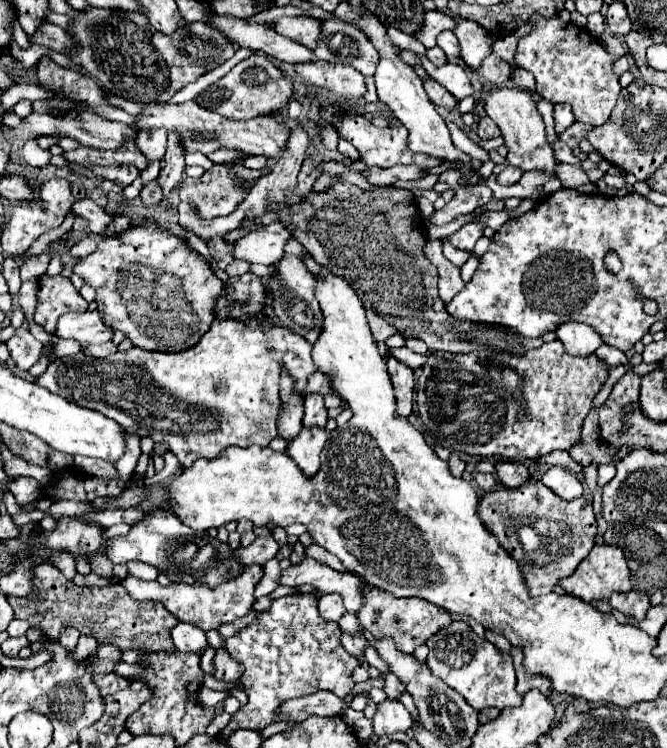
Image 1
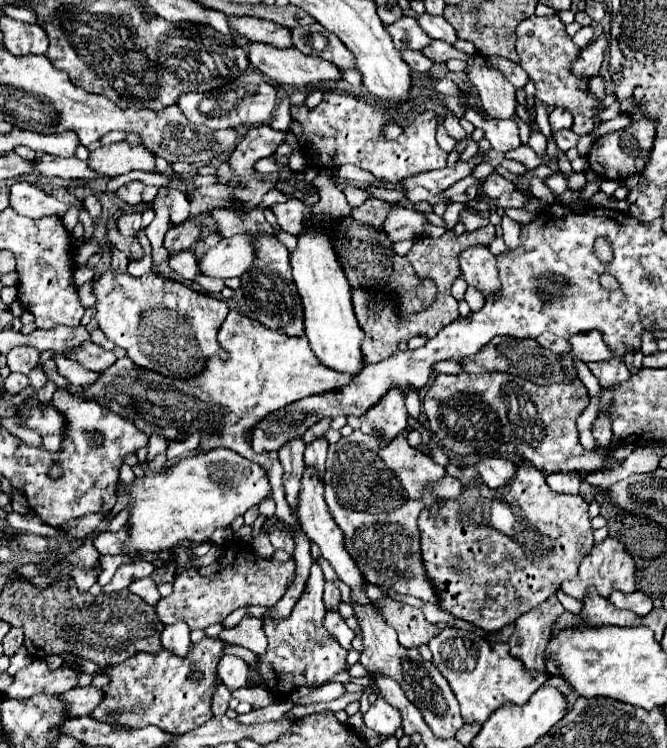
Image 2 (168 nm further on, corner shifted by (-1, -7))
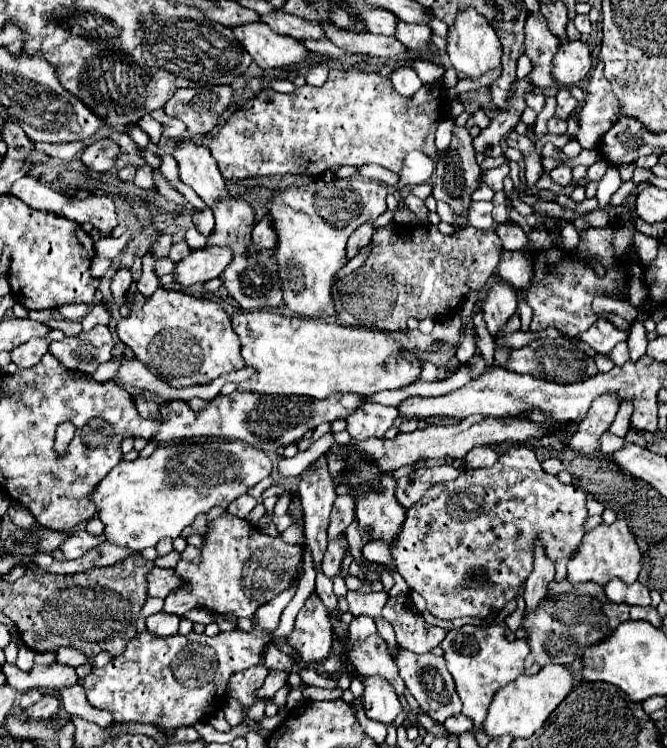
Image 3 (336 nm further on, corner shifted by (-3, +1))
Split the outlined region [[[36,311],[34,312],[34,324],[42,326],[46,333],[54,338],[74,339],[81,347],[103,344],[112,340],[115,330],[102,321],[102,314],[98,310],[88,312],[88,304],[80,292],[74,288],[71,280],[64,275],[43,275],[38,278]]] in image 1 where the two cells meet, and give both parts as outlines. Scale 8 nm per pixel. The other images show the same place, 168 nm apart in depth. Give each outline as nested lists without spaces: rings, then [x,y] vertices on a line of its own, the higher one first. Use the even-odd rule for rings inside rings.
[[[43,275],[38,278],[36,311],[34,324],[42,326],[46,333],[54,336],[55,325],[68,312],[86,312],[88,304],[80,292],[74,288],[71,280],[64,275]]]
[[[98,310],[86,312],[68,312],[60,315],[55,325],[54,338],[74,339],[81,347],[109,342],[115,330],[102,321]]]

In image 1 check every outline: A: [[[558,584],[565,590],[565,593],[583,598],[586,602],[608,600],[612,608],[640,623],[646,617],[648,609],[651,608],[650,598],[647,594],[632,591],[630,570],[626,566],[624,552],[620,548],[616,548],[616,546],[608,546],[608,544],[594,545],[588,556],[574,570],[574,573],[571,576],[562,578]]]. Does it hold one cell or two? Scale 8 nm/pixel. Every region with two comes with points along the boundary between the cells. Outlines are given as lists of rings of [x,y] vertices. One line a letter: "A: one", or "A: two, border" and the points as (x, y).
A: two, border (631, 591), (615, 592), (609, 598), (609, 601)

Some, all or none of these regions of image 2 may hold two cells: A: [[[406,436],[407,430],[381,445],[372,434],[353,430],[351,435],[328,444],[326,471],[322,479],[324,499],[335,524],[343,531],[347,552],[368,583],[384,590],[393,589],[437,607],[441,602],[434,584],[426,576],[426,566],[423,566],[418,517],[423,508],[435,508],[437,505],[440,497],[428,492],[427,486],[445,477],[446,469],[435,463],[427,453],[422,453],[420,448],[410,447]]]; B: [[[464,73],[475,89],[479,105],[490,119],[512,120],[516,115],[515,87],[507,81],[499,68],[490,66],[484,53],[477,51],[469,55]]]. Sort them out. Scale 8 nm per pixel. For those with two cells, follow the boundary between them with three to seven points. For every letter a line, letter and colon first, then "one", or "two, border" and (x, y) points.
A: one
B: one

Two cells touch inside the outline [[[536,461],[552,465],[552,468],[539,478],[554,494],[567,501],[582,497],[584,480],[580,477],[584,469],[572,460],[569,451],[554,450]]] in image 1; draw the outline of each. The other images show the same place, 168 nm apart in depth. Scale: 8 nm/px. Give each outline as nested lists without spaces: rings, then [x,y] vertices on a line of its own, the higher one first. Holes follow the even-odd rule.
[[[554,450],[547,455],[545,454],[545,456],[537,458],[536,461],[539,463],[551,464],[552,467],[558,465],[578,477],[581,477],[584,471],[582,466],[576,464],[576,462],[572,460],[569,451],[566,450]]]
[[[558,465],[550,468],[539,478],[560,498],[569,501],[582,497],[584,480]]]

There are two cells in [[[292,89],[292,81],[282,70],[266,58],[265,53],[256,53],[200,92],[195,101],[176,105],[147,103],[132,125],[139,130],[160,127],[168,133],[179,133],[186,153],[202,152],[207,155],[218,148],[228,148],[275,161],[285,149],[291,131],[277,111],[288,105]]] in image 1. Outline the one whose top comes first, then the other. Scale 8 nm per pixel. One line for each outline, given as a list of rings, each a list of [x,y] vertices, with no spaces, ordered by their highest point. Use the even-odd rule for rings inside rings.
[[[256,53],[236,64],[220,80],[200,92],[195,102],[207,110],[222,114],[223,117],[248,120],[282,110],[292,98],[292,89],[292,81],[282,73],[282,70],[266,58],[265,53]]]
[[[187,101],[176,105],[160,102],[147,103],[143,113],[132,125],[134,129],[139,130],[160,127],[166,129],[168,133],[171,131],[179,133],[186,153],[202,152],[207,155],[218,148],[228,148],[249,155],[266,156],[269,160],[275,161],[281,156],[290,135],[291,129],[286,123],[278,113],[248,120],[234,120],[234,118],[223,117],[222,114],[207,110],[195,101]]]

